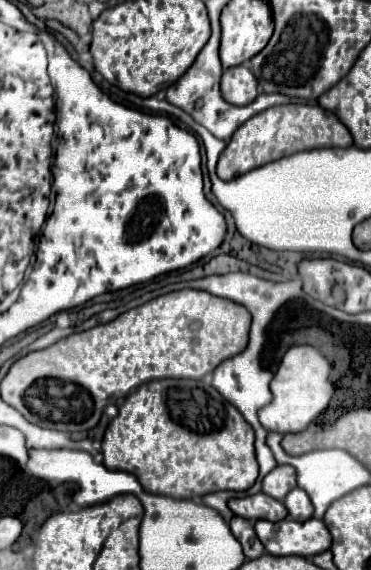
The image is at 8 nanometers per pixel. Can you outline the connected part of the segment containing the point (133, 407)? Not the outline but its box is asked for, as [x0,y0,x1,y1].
[102,379,258,499]

